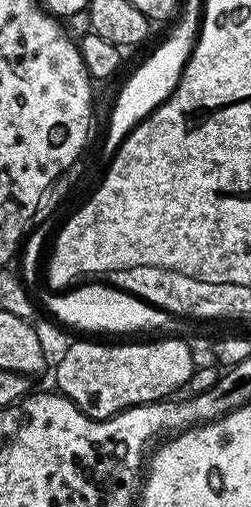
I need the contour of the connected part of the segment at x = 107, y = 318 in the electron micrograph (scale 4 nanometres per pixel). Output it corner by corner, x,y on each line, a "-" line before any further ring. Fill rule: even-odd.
106,283
99,285
83,285
68,288
66,291
56,292
55,297
51,297
47,301
47,309
59,321
64,321
67,325
72,325
75,329
88,329
88,334
99,335
95,333
139,333
143,328
147,329
163,329
170,323
172,314
166,309
156,308
151,304
147,304
139,297
134,297
131,293
124,293
122,290
112,288

